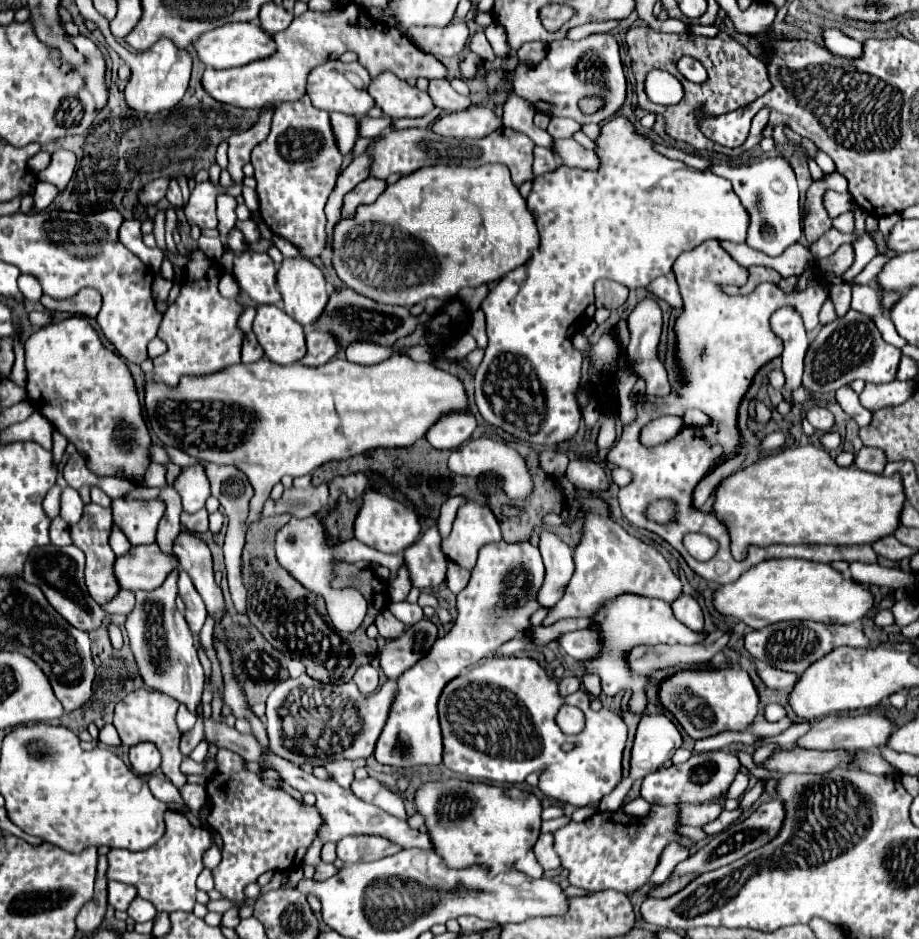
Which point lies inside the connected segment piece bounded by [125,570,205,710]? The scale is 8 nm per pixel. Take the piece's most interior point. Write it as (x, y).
(163, 646)

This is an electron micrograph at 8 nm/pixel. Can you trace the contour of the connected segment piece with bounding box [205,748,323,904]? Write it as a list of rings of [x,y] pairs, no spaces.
[[[221,748],[217,752],[217,772],[207,780],[207,800],[211,802],[209,812],[209,824],[221,834],[223,838],[223,860],[213,870],[215,890],[223,894],[223,898],[243,904],[245,902],[245,886],[257,882],[257,878],[269,870],[273,872],[291,872],[293,868],[301,866],[305,852],[313,844],[319,832],[319,824],[323,824],[323,816],[319,814],[317,806],[307,806],[303,802],[297,802],[291,794],[279,788],[267,788],[263,780],[259,780],[259,774],[241,770],[241,756]]]

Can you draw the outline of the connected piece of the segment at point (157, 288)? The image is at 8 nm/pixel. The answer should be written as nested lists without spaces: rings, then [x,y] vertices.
[[[155,276],[155,280],[153,280],[153,298],[155,298],[157,302],[165,302],[167,296],[169,296],[171,286],[173,286],[171,282],[163,280],[161,276]]]

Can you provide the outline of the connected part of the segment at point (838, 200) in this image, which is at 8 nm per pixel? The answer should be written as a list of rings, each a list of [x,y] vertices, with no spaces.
[[[825,190],[823,206],[825,206],[825,210],[831,218],[837,218],[839,214],[843,214],[847,210],[853,210],[855,202],[853,202],[853,196],[849,192],[839,194],[839,192],[833,192],[833,190]]]

